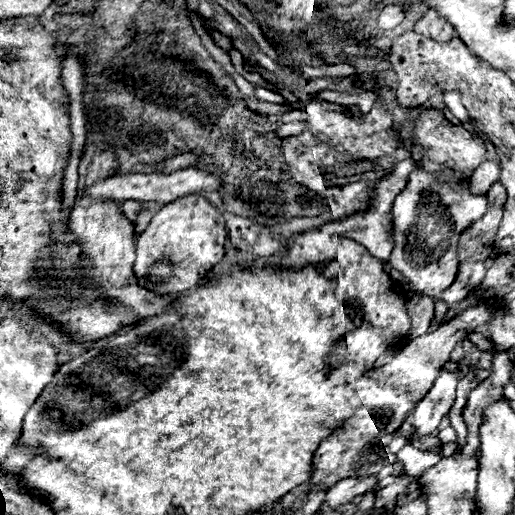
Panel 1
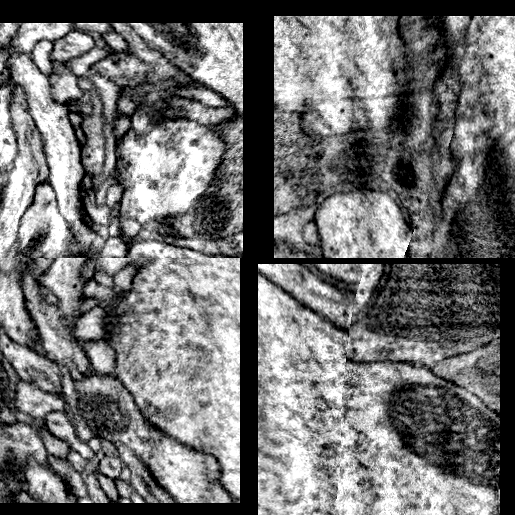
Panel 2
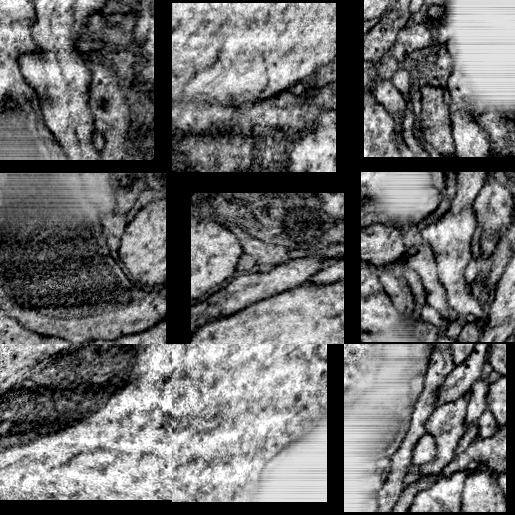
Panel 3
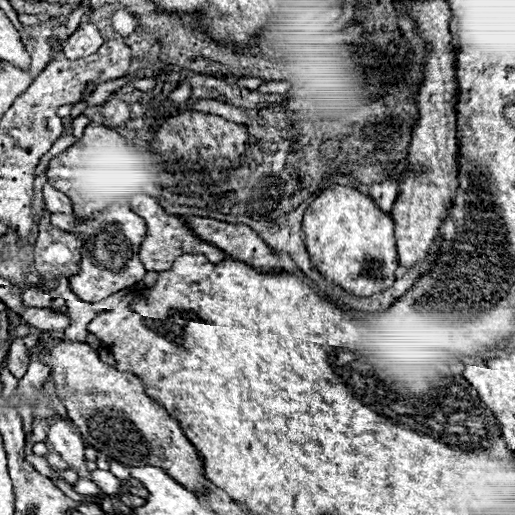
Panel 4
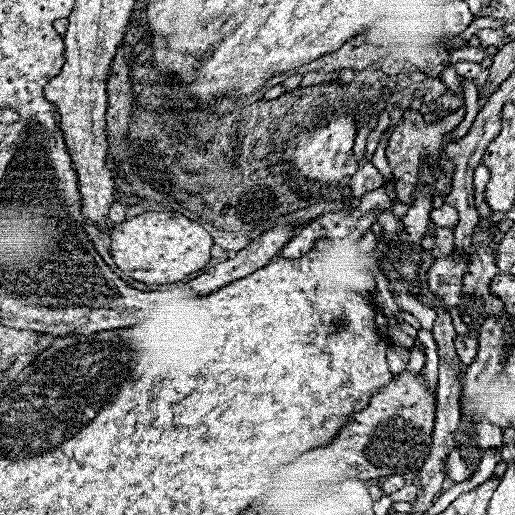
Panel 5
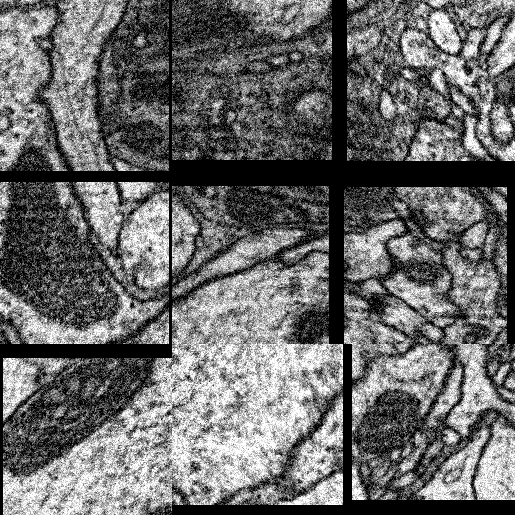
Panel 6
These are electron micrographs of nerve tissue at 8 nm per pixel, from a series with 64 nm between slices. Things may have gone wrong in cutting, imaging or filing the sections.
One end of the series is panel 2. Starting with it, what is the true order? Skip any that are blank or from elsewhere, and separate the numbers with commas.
2, 3, 5, 6, 4, 1

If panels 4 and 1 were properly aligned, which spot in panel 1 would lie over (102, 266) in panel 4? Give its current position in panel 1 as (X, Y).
(430, 255)

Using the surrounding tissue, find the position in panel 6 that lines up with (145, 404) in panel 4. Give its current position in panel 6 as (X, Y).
(364, 383)

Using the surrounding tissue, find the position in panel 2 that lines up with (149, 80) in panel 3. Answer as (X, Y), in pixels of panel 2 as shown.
(383, 95)

